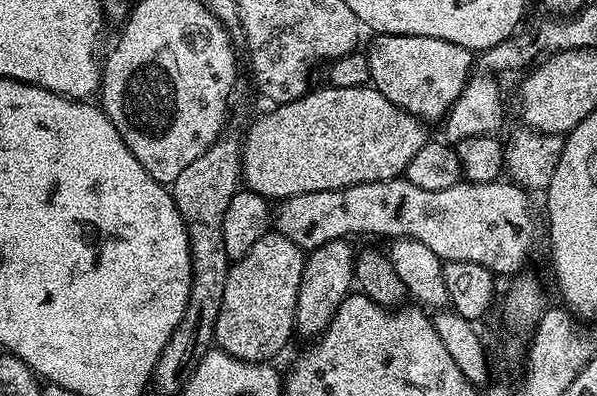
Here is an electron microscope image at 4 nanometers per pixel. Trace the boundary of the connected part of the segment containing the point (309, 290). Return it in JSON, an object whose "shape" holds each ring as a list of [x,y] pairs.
{"shape":[[[337,238],[320,248],[309,251],[305,255],[306,263],[304,272],[300,276],[300,292],[296,296],[296,312],[294,313],[294,324],[297,333],[303,334],[306,340],[314,340],[326,331],[328,324],[334,319],[334,313],[338,311],[338,305],[351,293],[354,281],[354,260],[356,257],[355,247],[349,246],[346,238]]]}

